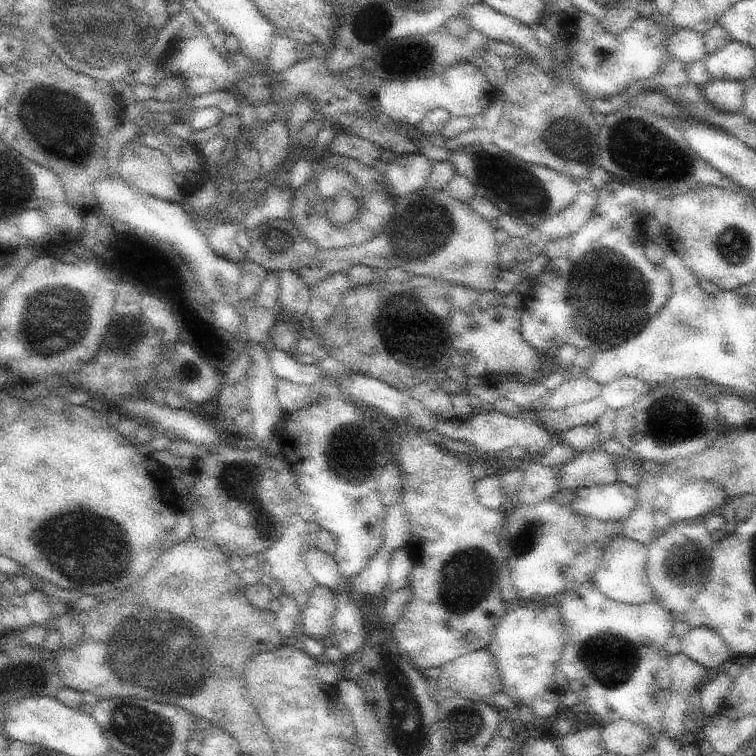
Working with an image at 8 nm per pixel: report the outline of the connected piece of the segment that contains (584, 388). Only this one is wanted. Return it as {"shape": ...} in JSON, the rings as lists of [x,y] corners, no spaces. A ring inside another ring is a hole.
{"shape":[[[581,376],[575,380],[565,380],[557,390],[551,390],[549,398],[543,402],[543,406],[547,406],[553,412],[567,410],[567,408],[579,406],[583,402],[589,402],[599,394],[601,394],[601,386],[595,380]]]}

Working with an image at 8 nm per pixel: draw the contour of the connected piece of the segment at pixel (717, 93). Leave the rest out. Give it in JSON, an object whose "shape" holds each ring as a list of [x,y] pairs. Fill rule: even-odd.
{"shape":[[[709,80],[701,88],[705,102],[709,102],[719,112],[743,110],[743,90],[745,82],[733,82],[733,80]]]}

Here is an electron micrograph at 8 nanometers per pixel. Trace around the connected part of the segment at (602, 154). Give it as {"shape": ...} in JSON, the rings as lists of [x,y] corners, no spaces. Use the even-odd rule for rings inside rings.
{"shape":[[[623,106],[617,112],[611,112],[603,116],[601,130],[597,134],[597,160],[603,170],[607,170],[615,180],[625,184],[641,186],[643,190],[657,192],[663,196],[677,196],[691,190],[697,190],[699,186],[721,186],[727,190],[743,190],[729,178],[725,178],[721,172],[717,172],[709,162],[697,156],[693,146],[687,144],[681,130],[673,126],[667,118],[661,118],[645,108],[627,108]],[[655,132],[655,136],[653,136]],[[655,142],[655,148],[653,148]]]}

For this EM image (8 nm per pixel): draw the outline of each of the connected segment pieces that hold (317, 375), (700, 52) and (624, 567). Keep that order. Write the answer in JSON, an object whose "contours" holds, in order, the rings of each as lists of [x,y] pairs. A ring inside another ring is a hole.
{"contours":[[[[271,342],[267,344],[267,350],[269,350],[269,360],[271,360],[271,368],[273,368],[273,374],[283,380],[289,380],[289,382],[295,382],[295,384],[303,384],[303,386],[313,386],[317,384],[321,378],[323,378],[323,370],[317,366],[303,366],[303,364],[297,364],[287,352],[275,348]]],[[[685,28],[673,30],[671,34],[667,34],[665,44],[667,44],[667,52],[671,54],[671,58],[673,60],[679,58],[687,66],[691,66],[697,60],[705,62],[709,56],[705,50],[703,34],[699,34],[695,30],[685,30]]],[[[615,536],[603,550],[603,556],[599,558],[599,564],[595,568],[595,574],[593,574],[593,584],[599,588],[601,594],[605,594],[607,598],[615,600],[615,602],[621,602],[621,604],[651,604],[655,602],[653,598],[653,592],[649,588],[649,582],[647,582],[647,558],[649,556],[649,550],[645,544],[641,542],[635,542],[627,536]]]]}

